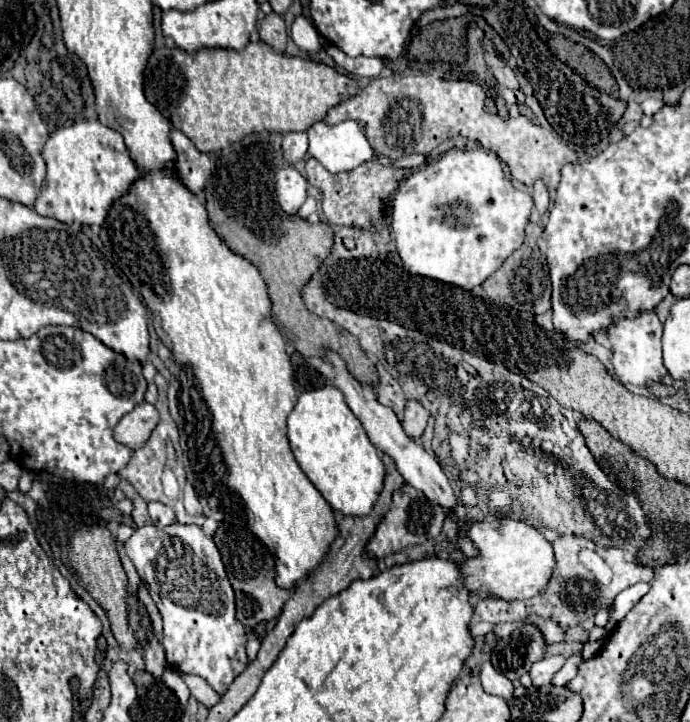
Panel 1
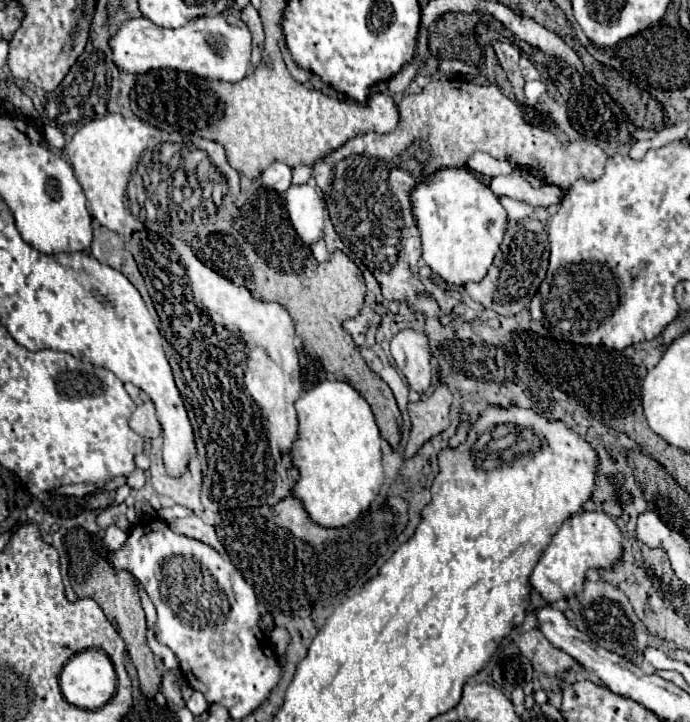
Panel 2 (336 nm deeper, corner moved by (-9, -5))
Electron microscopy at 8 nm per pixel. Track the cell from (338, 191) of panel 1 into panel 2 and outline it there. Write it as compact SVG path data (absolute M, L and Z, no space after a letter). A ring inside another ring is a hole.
M439 80L429 82L419 94L407 94L397 104L399 108L399 124L389 134L361 134L347 140L343 146L327 154L325 158L317 160L313 166L313 176L317 186L323 190L325 204L331 216L331 222L339 234L339 238L351 246L353 254L373 272L377 282L381 284L381 292L387 300L407 300L417 312L425 316L437 316L439 306L435 300L427 298L423 284L415 280L411 268L421 258L421 240L415 228L415 220L411 214L411 190L421 182L427 180L433 172L441 168L461 168L465 160L481 150L491 154L497 160L509 160L517 166L529 166L541 170L549 184L567 190L577 178L595 180L603 174L607 154L585 140L575 140L569 144L561 144L547 128L531 126L523 120L521 108L505 98L495 84L481 86L463 80ZM385 182L393 196L385 196Z

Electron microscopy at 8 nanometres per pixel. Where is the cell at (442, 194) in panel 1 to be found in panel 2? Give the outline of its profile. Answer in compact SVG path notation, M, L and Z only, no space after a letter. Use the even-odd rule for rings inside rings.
M441 168L431 178L413 188L411 204L423 242L425 264L449 284L465 286L467 282L481 282L487 276L487 270L493 264L493 258L499 252L499 244L507 232L507 210L495 192L467 168Z

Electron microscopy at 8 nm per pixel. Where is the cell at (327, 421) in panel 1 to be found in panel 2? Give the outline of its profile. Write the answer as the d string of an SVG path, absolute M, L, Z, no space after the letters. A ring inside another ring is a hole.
M325 380L301 394L295 410L299 416L299 438L291 458L301 472L301 480L293 492L317 524L343 528L369 508L383 484L381 434L373 412L351 384L339 380Z

